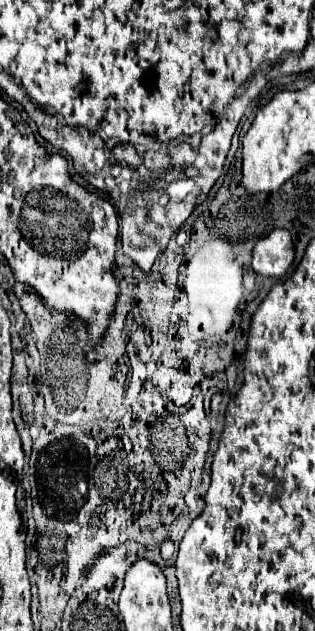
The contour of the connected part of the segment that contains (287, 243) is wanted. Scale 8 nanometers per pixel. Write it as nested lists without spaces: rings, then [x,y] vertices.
[[[274,229],[252,251],[252,269],[266,277],[284,277],[294,261],[294,243],[286,229]]]

